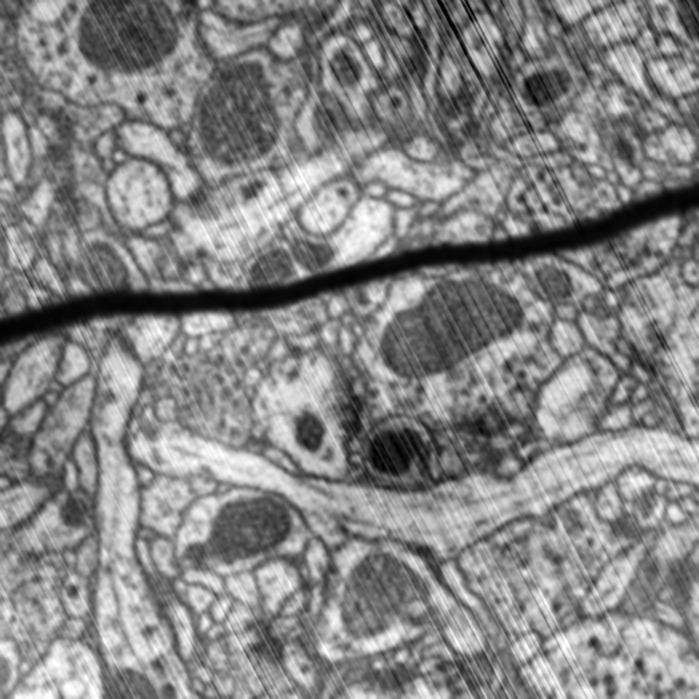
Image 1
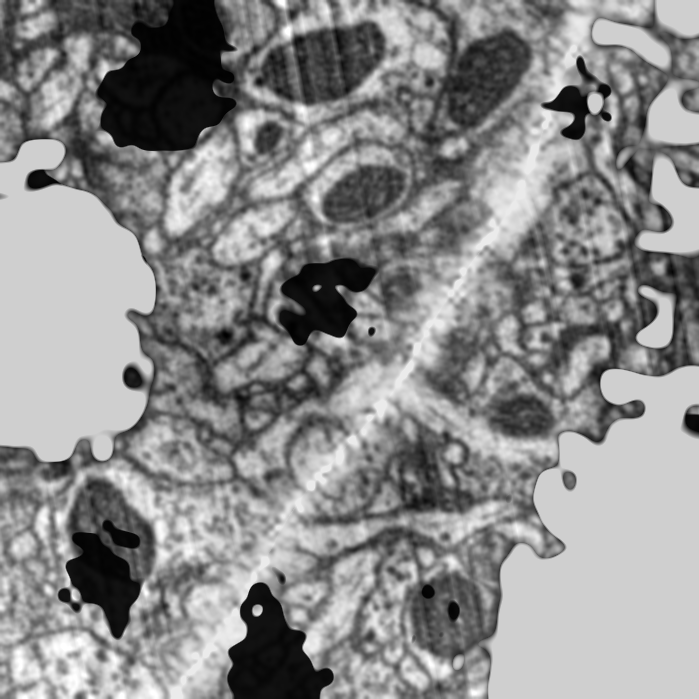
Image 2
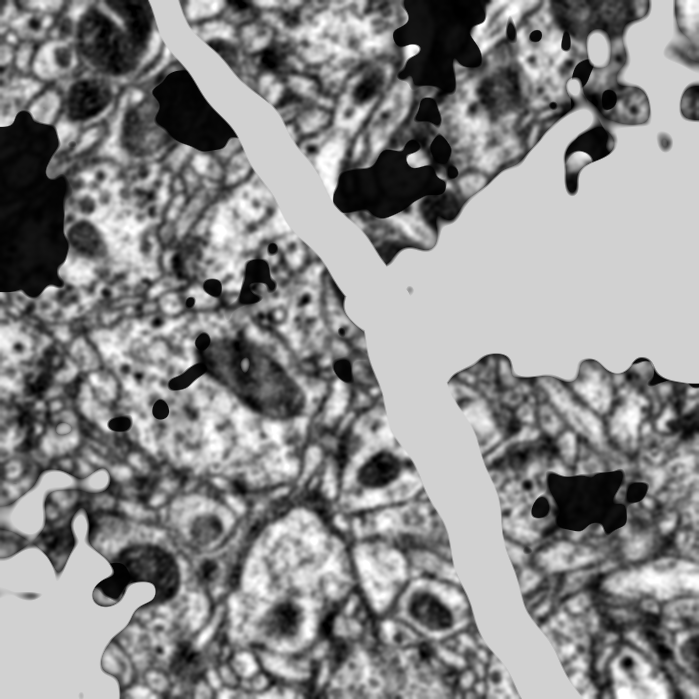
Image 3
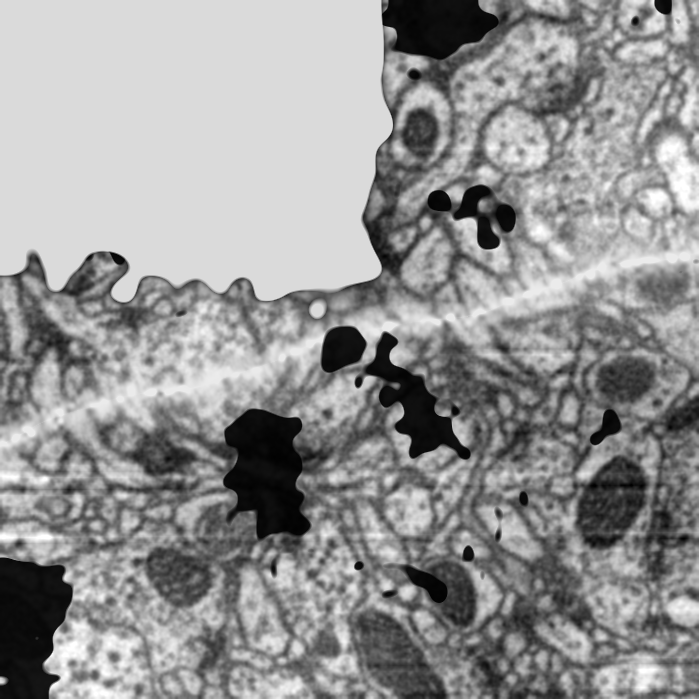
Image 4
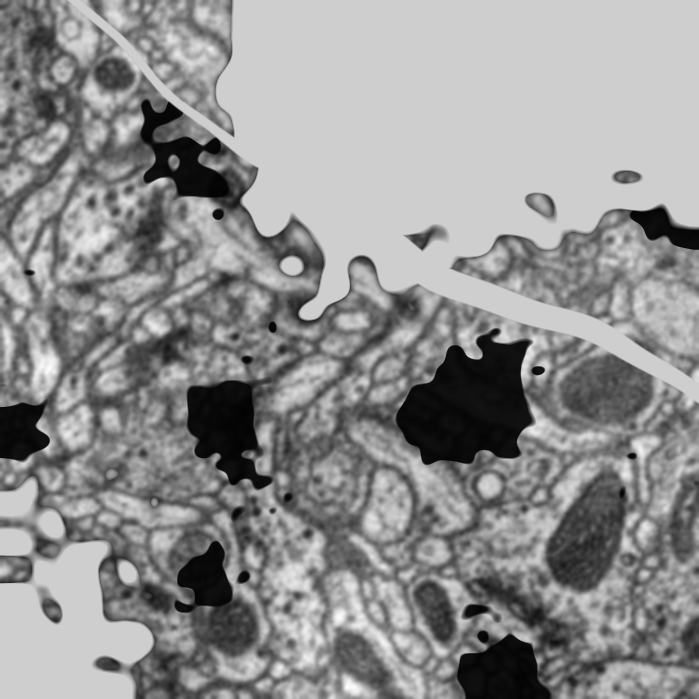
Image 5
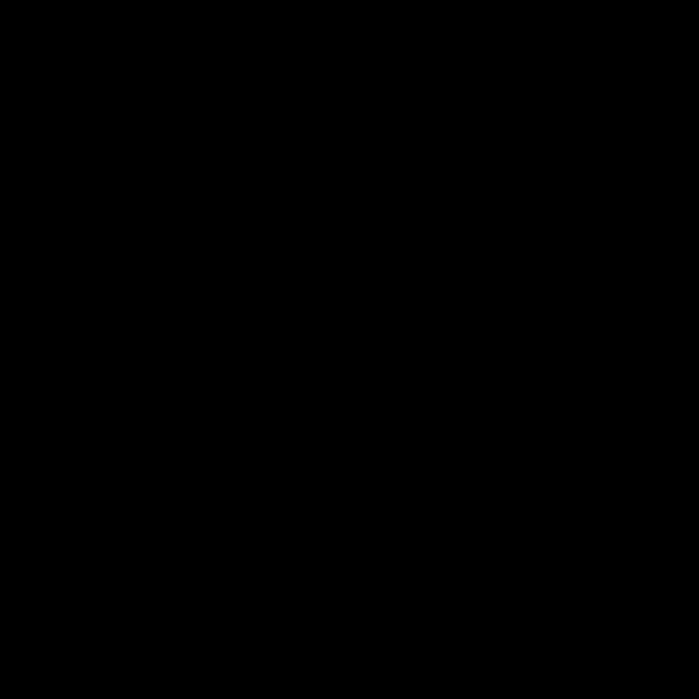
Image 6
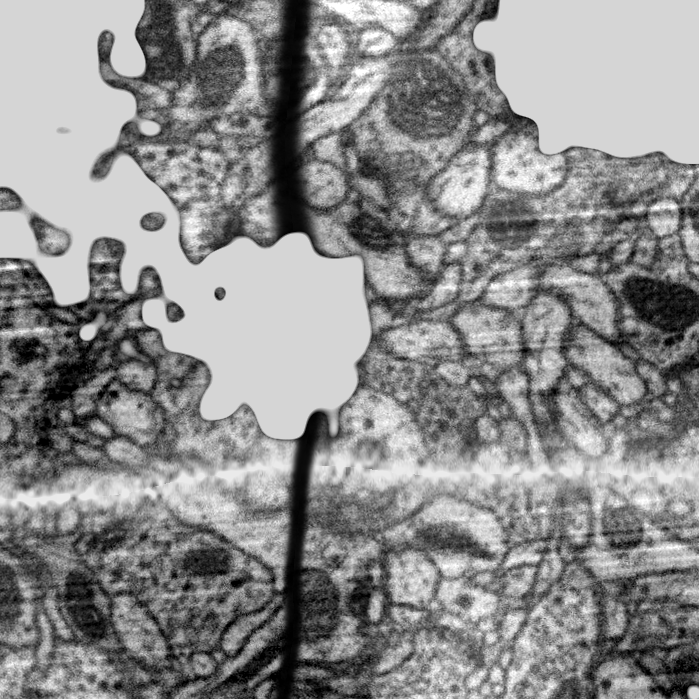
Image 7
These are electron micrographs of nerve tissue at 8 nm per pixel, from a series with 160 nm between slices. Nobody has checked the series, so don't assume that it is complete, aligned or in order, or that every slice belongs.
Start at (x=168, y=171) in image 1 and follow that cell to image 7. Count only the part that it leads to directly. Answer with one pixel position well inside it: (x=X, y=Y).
(x=460, y=190)

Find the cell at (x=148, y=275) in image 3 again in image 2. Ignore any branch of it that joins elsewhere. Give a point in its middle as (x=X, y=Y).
(x=585, y=228)

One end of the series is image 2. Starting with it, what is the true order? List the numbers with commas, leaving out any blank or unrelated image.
2, 5, 4, 3, 7, 1

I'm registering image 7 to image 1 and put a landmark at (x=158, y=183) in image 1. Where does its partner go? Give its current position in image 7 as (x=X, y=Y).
(x=511, y=160)

